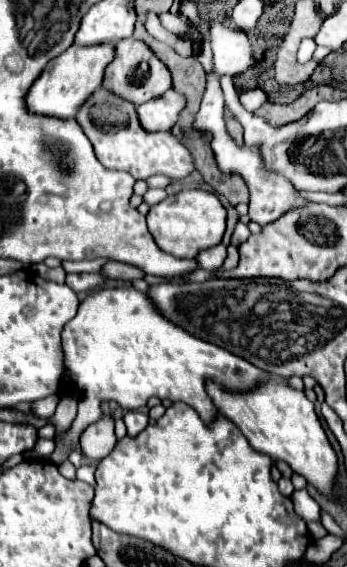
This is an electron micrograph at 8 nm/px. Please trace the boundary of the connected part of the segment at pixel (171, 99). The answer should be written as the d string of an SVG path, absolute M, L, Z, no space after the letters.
M168 89L162 97L156 97L152 101L146 101L144 105L138 107L138 115L142 125L150 131L170 131L178 117L180 111L186 107L186 97L176 93L174 89Z

